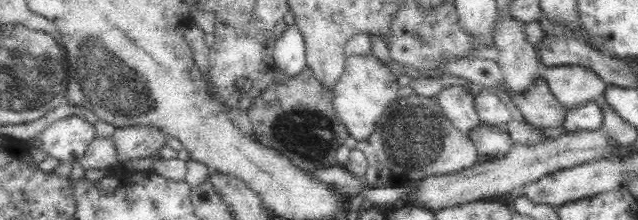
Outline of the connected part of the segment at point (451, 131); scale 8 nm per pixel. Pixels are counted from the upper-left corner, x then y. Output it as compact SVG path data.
M416 93L394 99L375 132L357 143L357 149L367 159L368 169L363 176L366 187L401 186L430 176L455 174L475 166L478 157L471 139L462 135L443 114L436 95L425 97Z

